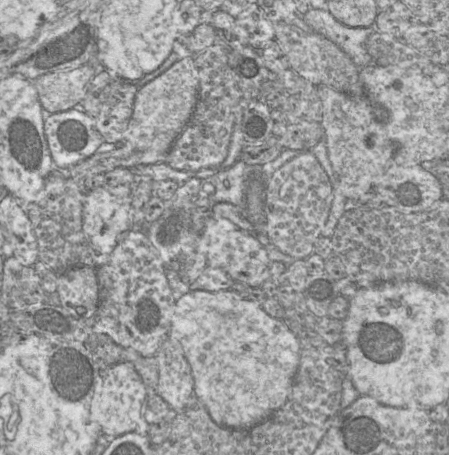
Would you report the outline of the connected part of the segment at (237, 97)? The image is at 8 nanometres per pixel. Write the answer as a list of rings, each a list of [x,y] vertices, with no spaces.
[[[213,44],[193,56],[199,75],[198,98],[190,120],[173,142],[165,159],[165,163],[179,171],[198,171],[221,164],[228,154],[233,125],[238,112],[243,112],[250,102],[245,102],[242,90],[239,88],[239,77],[229,65],[229,47]]]

